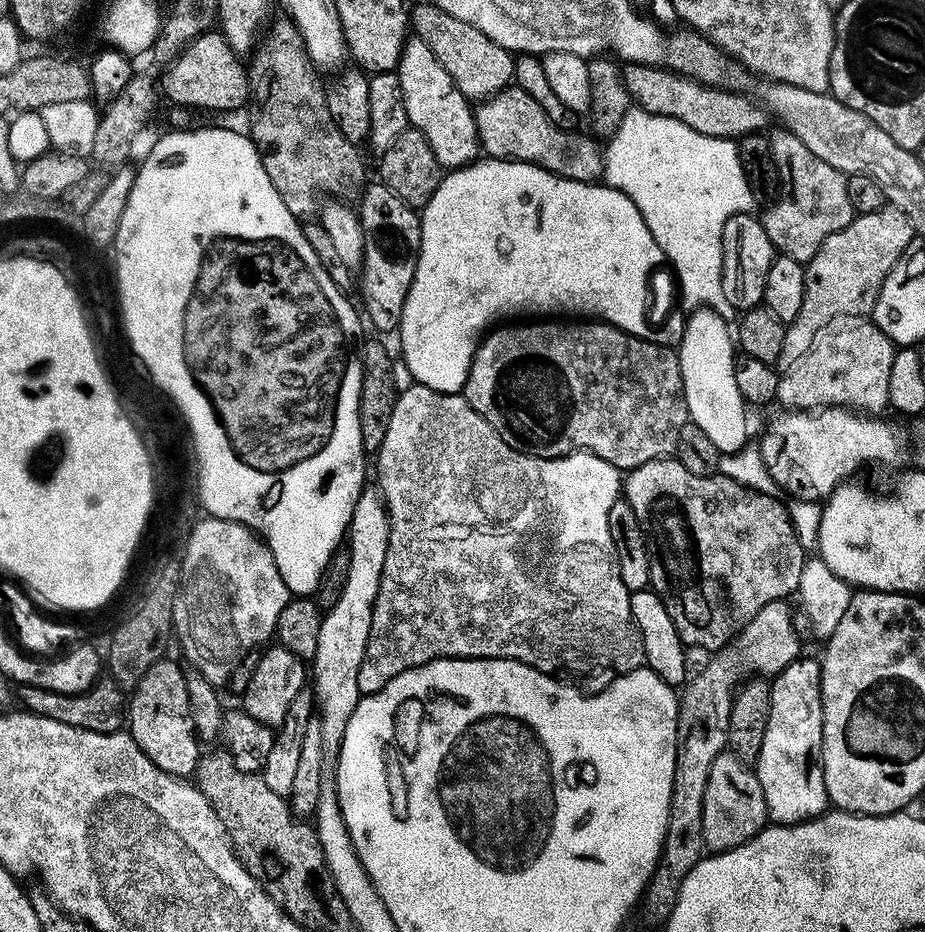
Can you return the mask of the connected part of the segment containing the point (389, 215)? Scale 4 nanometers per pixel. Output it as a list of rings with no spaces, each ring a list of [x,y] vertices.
[[[379,182],[369,183],[365,187],[359,197],[359,204],[360,228],[364,231],[364,258],[362,261],[364,277],[359,277],[358,280],[359,295],[364,295],[362,312],[367,323],[369,320],[378,331],[395,333],[400,327],[402,310],[406,306],[408,291],[416,273],[416,259],[420,256],[420,216],[417,209],[402,202],[402,198],[398,198],[398,194],[394,194],[385,184]]]

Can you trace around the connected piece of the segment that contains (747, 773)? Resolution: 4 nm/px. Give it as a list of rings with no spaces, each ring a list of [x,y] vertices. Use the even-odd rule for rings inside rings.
[[[725,750],[714,758],[706,794],[702,798],[702,834],[709,853],[729,852],[750,842],[769,823],[766,798],[755,771],[735,752]]]

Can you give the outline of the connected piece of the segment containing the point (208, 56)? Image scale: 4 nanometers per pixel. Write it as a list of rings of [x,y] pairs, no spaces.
[[[209,30],[201,33],[171,64],[163,69],[162,96],[169,100],[169,105],[195,110],[205,108],[208,112],[224,112],[227,108],[240,108],[250,100],[250,76],[242,65],[241,57],[233,52],[226,38],[219,31]]]

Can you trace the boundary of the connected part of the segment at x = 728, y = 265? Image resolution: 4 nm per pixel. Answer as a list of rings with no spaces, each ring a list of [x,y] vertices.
[[[755,215],[732,216],[724,224],[722,238],[722,290],[732,303],[733,309],[747,310],[757,307],[763,301],[766,274],[774,259],[774,249],[766,234],[763,223]]]

